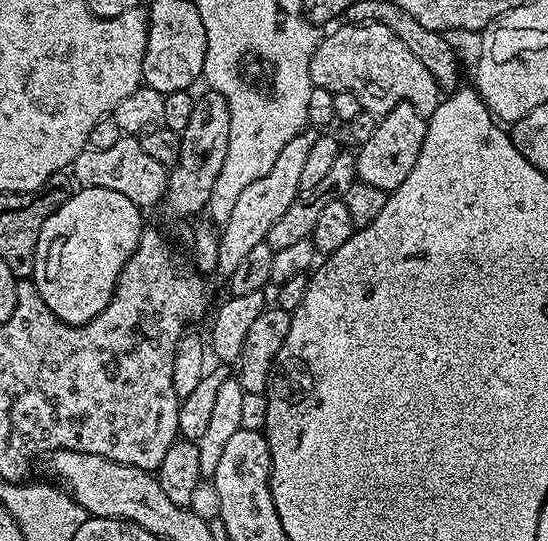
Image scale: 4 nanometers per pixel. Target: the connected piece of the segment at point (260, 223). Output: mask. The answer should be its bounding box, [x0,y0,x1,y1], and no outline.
[218,127,319,271]

